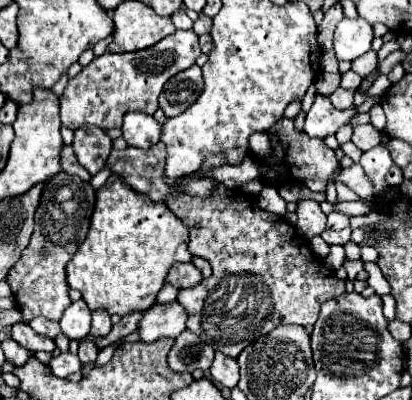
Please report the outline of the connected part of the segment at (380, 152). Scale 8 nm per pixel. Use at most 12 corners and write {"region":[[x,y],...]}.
{"region":[[377,145],[361,155],[361,167],[375,185],[387,189],[385,175],[393,165],[389,151]]}

